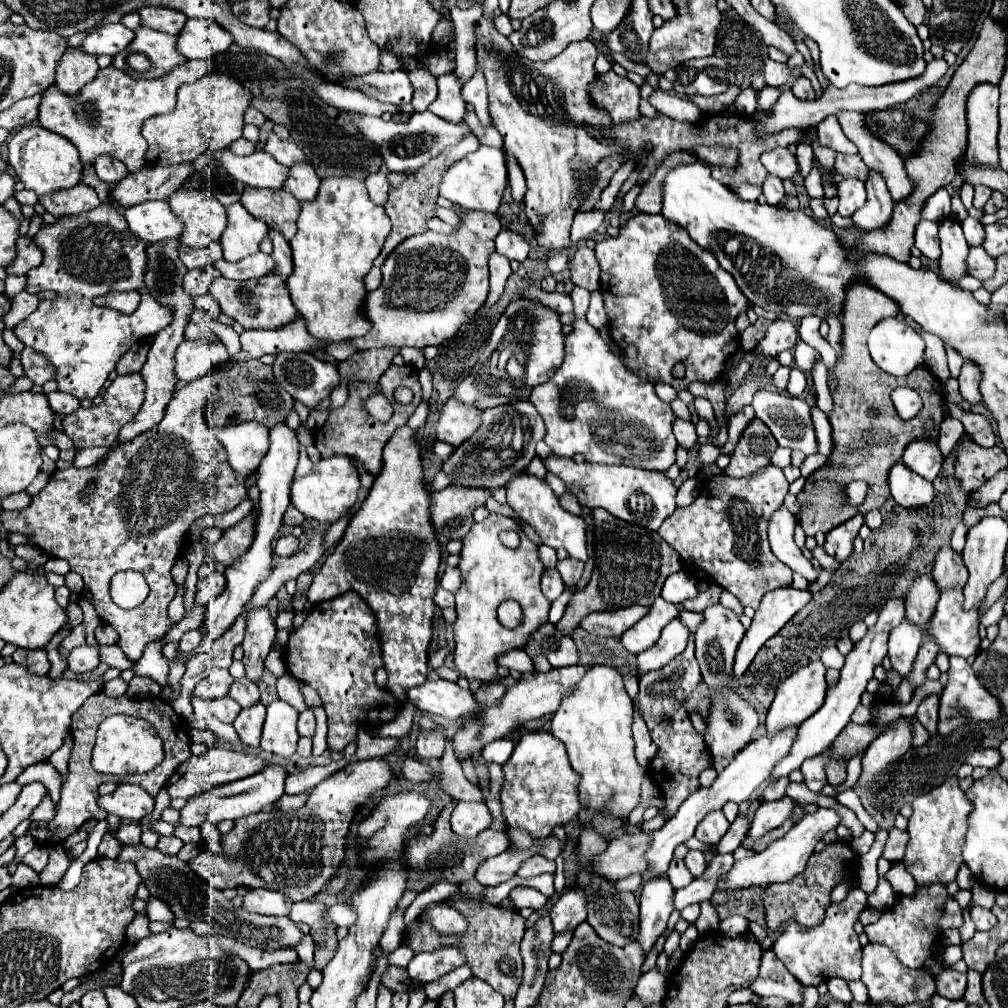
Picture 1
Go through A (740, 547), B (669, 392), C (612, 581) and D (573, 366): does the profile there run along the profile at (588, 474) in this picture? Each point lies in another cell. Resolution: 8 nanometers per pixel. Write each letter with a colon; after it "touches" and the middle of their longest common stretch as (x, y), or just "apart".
A: touches (665, 519)
B: apart
C: touches (624, 519)
D: touches (625, 465)

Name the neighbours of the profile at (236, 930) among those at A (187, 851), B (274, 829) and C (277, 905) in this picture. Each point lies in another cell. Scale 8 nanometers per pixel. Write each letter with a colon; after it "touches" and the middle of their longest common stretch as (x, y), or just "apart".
A: touches (180, 859)
B: touches (203, 879)
C: touches (262, 913)

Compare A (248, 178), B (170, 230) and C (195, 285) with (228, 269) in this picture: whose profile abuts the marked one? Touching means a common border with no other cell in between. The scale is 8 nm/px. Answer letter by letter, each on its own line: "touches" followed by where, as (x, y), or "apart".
A: apart
B: apart
C: touches (217, 269)

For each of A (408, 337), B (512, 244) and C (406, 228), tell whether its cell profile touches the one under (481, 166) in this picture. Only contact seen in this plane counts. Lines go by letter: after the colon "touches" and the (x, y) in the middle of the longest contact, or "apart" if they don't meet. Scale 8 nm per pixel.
A: touches (477, 209)
B: apart
C: touches (451, 165)

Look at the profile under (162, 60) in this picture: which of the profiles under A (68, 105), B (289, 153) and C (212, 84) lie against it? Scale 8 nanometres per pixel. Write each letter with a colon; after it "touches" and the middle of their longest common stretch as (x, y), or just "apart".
A: touches (142, 77)
B: apart
C: apart

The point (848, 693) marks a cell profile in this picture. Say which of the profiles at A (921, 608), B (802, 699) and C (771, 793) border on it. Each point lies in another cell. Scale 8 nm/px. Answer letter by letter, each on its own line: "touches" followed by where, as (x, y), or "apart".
A: touches (904, 606)
B: touches (817, 710)
C: touches (777, 780)

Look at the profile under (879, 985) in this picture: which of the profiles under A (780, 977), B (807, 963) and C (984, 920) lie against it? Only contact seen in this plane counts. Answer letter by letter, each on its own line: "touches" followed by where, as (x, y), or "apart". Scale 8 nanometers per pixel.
A: apart
B: touches (860, 963)
C: apart

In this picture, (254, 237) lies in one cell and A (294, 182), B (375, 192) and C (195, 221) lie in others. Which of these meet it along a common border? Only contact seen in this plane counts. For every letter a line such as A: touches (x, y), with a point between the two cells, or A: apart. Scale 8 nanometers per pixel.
A: apart
B: apart
C: touches (227, 223)

